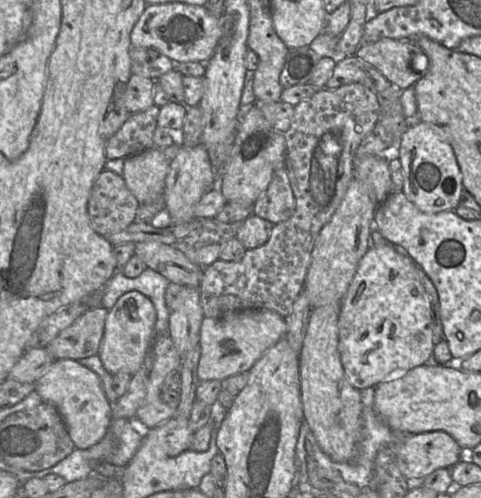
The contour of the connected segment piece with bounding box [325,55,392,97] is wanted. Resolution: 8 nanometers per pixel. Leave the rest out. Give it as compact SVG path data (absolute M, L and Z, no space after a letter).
M355 55L337 59L325 89L333 90L350 83L360 83L368 87L378 97L380 93L392 86L376 68Z

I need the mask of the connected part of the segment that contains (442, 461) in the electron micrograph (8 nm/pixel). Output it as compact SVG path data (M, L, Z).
M444 431L405 436L398 450L397 463L410 482L420 482L440 468L453 467L460 461L462 448Z

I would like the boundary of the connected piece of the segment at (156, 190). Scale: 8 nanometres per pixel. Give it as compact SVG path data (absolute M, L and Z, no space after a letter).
M152 147L124 160L123 179L139 204L162 198L170 167L161 149Z

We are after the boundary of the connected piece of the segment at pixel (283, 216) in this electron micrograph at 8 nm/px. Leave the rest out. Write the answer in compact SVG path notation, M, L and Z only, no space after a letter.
M285 168L274 170L266 191L253 205L253 214L272 224L288 220L295 211L295 197Z

